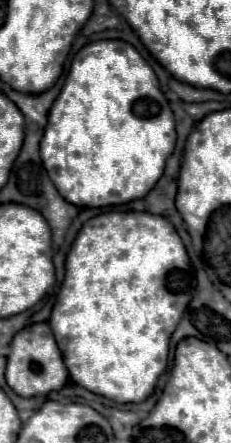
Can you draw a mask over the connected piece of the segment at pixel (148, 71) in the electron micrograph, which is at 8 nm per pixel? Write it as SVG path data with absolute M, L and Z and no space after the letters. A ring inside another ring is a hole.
M109 39L109 41L95 41L85 45L71 63L69 75L65 79L65 85L59 93L59 97L55 99L51 111L49 111L49 123L45 127L45 135L41 139L41 159L43 165L51 177L51 181L55 183L57 191L73 205L77 207L107 207L107 205L121 205L121 203L129 203L133 199L141 199L145 197L153 185L157 183L157 179L163 175L163 167L165 167L165 159L171 155L173 147L175 147L175 119L173 119L173 111L165 99L165 95L159 89L157 77L153 73L153 69L147 65L147 61L139 55L139 51L125 41L117 41L117 39Z

